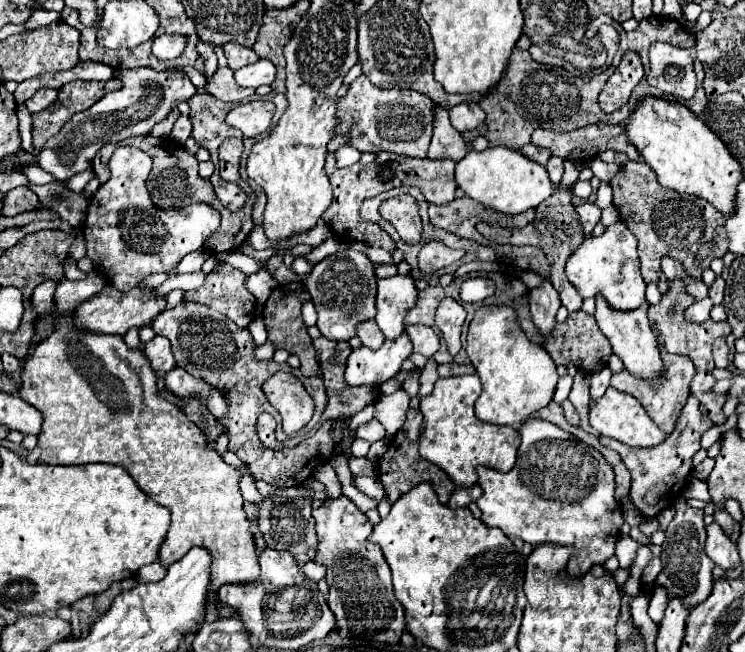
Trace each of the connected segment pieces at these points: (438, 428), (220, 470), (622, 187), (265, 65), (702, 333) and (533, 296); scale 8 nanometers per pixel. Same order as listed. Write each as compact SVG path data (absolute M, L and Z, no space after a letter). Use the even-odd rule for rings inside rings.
M476 374L438 378L432 394L420 400L420 410L424 414L420 456L440 466L456 486L476 484L478 466L510 472L516 462L516 450L520 444L518 430L512 426L482 424L476 418L474 402L480 396L480 390L482 390L482 384Z
M60 314L54 320L54 328L48 338L32 344L24 358L20 398L44 416L42 432L38 436L42 464L118 464L130 472L144 494L170 508L172 524L160 548L160 562L164 566L180 560L192 546L202 546L210 550L214 558L210 592L216 592L222 584L254 582L258 578L258 554L250 532L250 520L242 506L244 498L240 494L236 470L222 460L222 456L204 440L200 428L192 424L180 408L160 396L156 374L142 348L128 348L120 336L76 332L76 328L72 328L72 314Z
M628 162L612 178L610 186L614 190L614 206L620 212L620 220L624 220L624 224L630 228L630 232L638 238L638 256L642 262L642 276L644 276L646 284L660 282L660 262L664 256L678 260L684 266L688 276L702 280L704 268L714 258L722 258L728 252L728 236L724 236L724 220L726 220L724 214L718 212L706 200L700 200L698 196L678 194L674 190L662 188L656 180L656 172L646 162ZM642 194L646 194L646 198L644 198L646 208L642 208L642 204L640 204ZM708 240L718 240L714 252L700 266L694 266L696 250L700 248L700 244L704 244Z
M258 60L254 64L248 64L240 70L234 72L234 78L240 86L252 86L252 88L258 88L262 84L272 84L274 80L274 74L276 74L276 68L270 60Z
M682 280L667 281L669 285L669 290L660 304L656 306L650 306L648 310L648 316L650 316L650 322L654 320L658 330L660 330L660 339L665 350L671 354L682 354L690 356L690 360L694 362L696 366L696 376L692 378L692 384L690 384L690 394L696 396L700 402L706 402L700 406L700 412L704 412L706 416L710 416L714 420L714 424L724 424L726 422L726 416L722 412L722 406L724 406L724 400L726 398L708 398L706 394L710 392L710 388L716 384L716 378L710 374L714 370L714 360L712 360L712 342L722 336L720 330L728 330L728 322L714 322L714 320L706 320L706 322L695 323L686 322L684 316L682 316L682 310L686 306L690 306L694 302L694 298L690 298L686 294L686 289L684 288L684 282ZM672 303L678 303L676 306ZM710 402L710 404L708 404Z
M544 280L544 286L530 290L530 312L532 322L538 328L538 332L544 336L544 340L552 338L552 332L556 328L556 312L560 308L558 292L552 288L550 280Z

